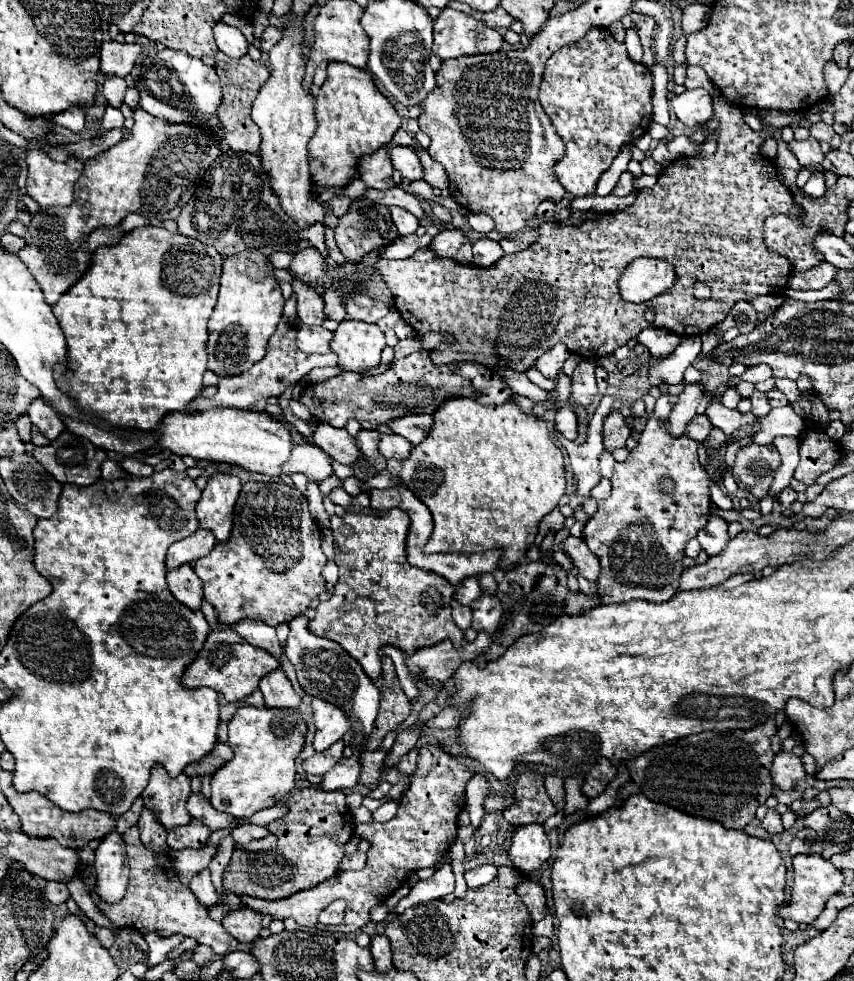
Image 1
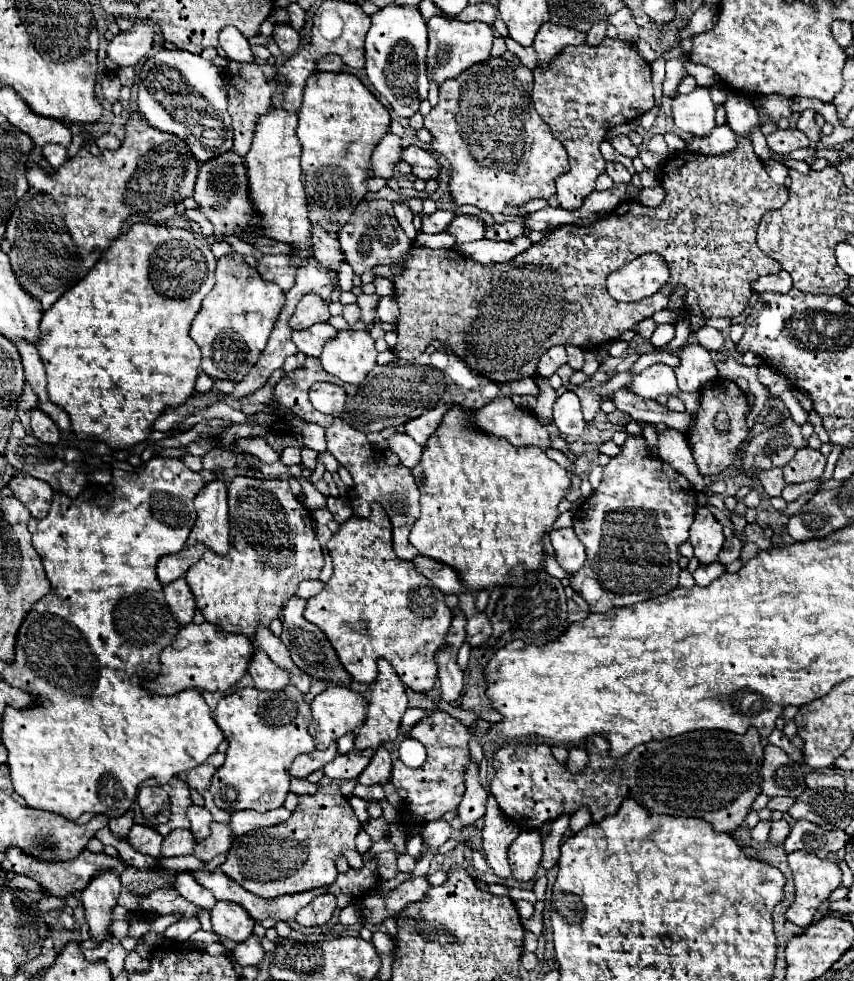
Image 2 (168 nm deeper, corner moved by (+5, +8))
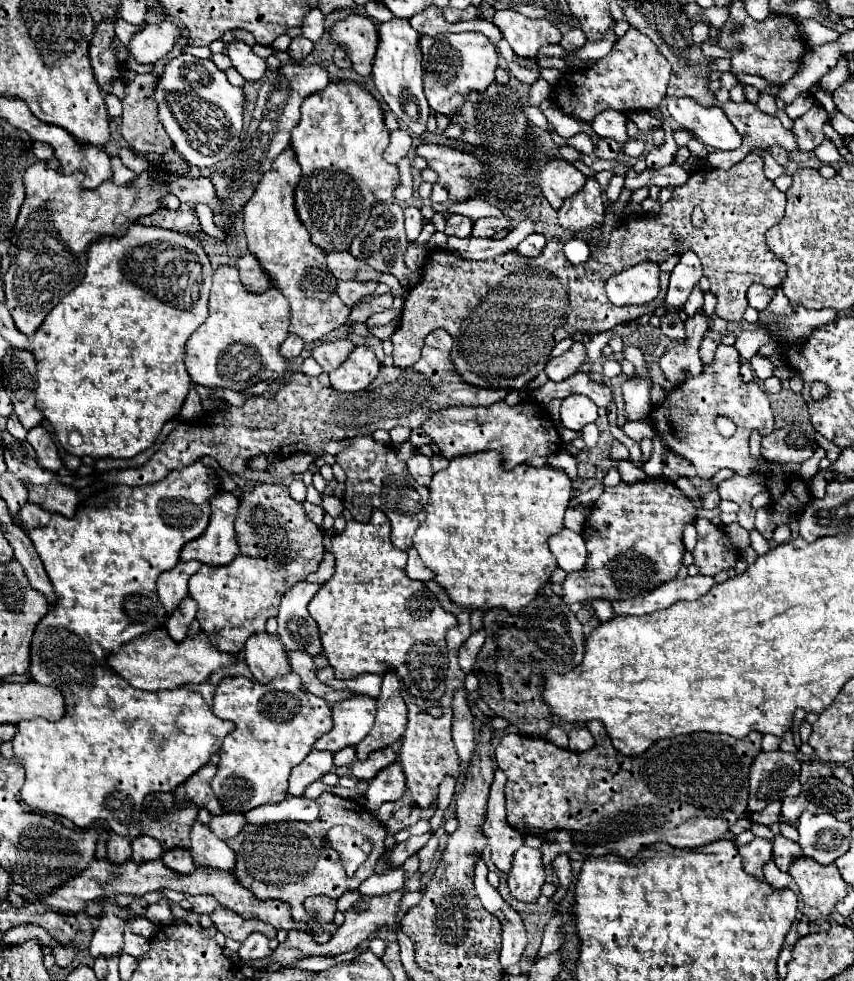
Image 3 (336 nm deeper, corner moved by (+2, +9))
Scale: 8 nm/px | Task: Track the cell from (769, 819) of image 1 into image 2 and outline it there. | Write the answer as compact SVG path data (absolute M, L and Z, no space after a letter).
M762 820L762 822L758 822L754 828L752 828L752 838L756 840L756 842L764 842L764 840L768 840L768 834L770 834L770 820Z

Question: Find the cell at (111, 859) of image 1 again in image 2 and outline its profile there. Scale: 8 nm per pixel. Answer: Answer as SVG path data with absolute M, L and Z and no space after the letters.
M98 872L98 876L94 876L94 880L90 880L82 892L90 934L96 940L110 936L110 910L116 906L120 888L122 884L118 872Z

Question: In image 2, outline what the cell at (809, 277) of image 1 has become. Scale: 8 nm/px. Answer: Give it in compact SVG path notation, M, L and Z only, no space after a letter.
M780 270L776 274L762 276L760 280L754 282L754 292L766 292L766 290L774 290L774 292L782 292L782 294L792 290L790 274L786 270Z

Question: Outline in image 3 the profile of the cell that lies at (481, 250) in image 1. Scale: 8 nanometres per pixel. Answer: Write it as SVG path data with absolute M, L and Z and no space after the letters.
M533 233L533 235L529 235L525 241L521 241L521 245L517 247L517 251L519 251L521 255L525 255L525 257L537 257L537 255L541 255L545 243L547 243L547 239L545 239L543 235Z

